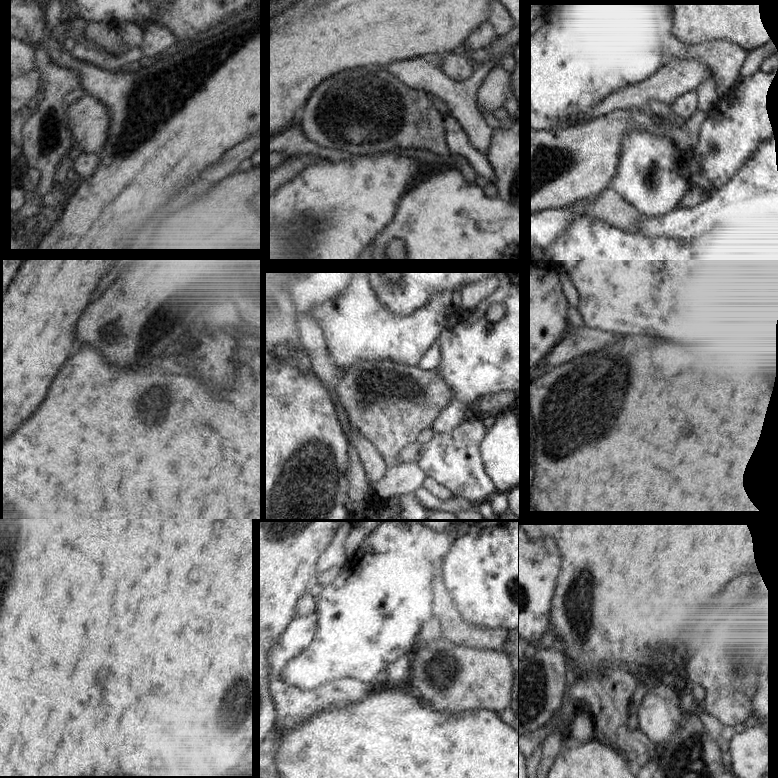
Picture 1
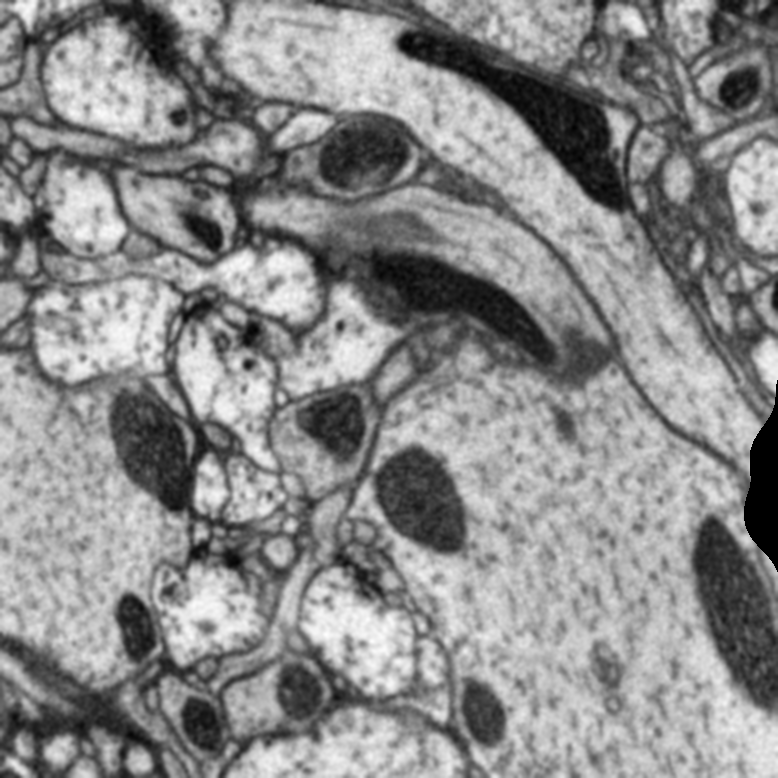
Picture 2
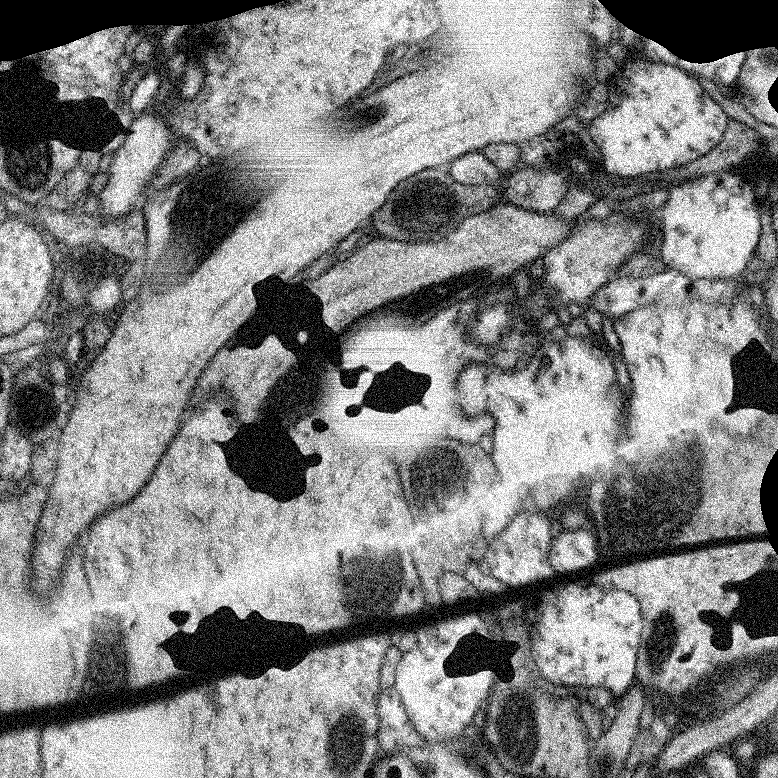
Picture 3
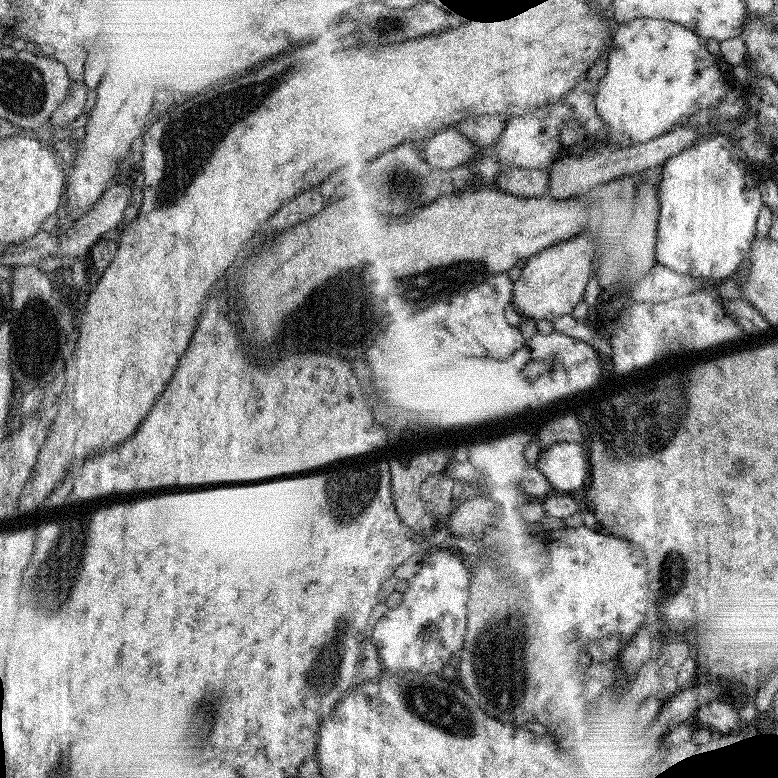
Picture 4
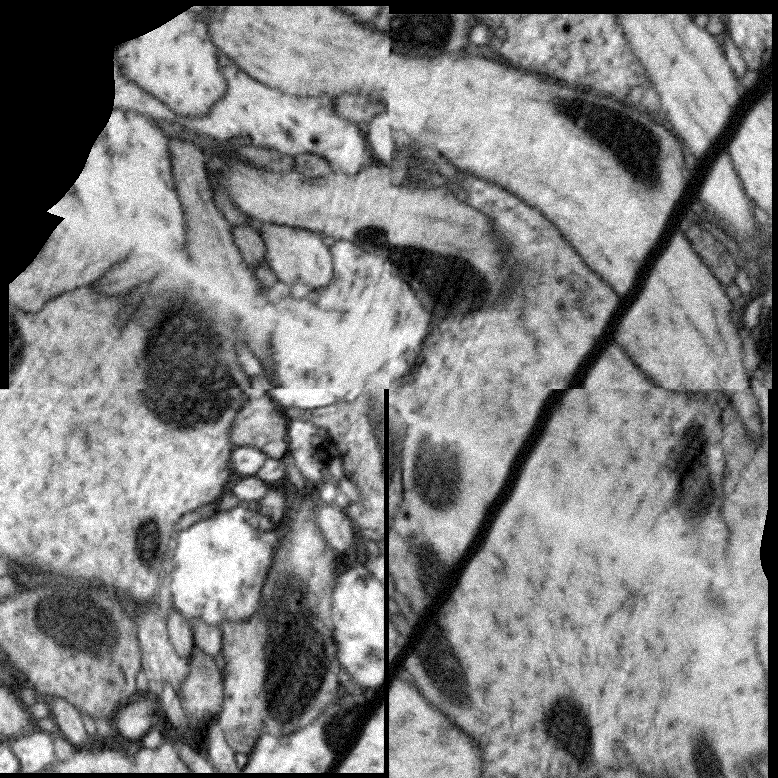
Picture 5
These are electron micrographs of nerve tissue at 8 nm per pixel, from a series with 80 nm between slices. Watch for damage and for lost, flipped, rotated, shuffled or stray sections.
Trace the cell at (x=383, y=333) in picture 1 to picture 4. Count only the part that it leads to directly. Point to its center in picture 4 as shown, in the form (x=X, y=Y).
(x=455, y=327)

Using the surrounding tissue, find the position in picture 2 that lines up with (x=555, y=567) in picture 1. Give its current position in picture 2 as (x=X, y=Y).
(x=160, y=601)

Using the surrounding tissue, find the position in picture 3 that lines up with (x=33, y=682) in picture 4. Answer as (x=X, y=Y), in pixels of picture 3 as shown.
(x=74, y=754)

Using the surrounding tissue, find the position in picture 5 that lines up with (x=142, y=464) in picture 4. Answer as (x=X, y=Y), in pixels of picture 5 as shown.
(x=645, y=416)

